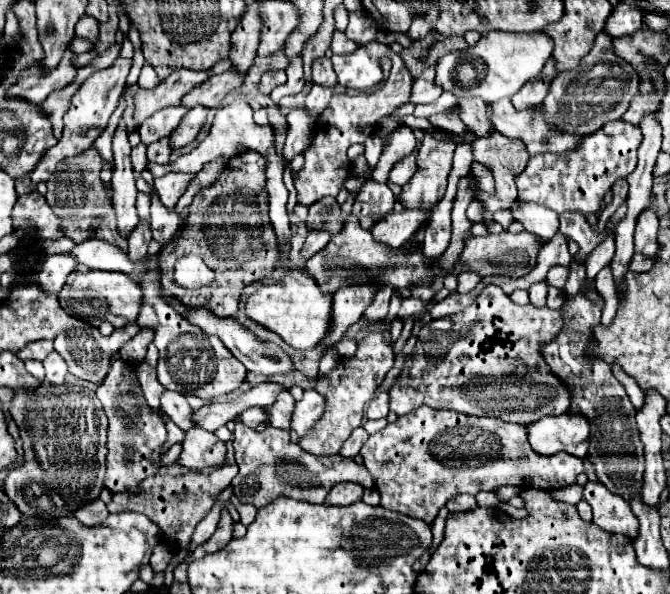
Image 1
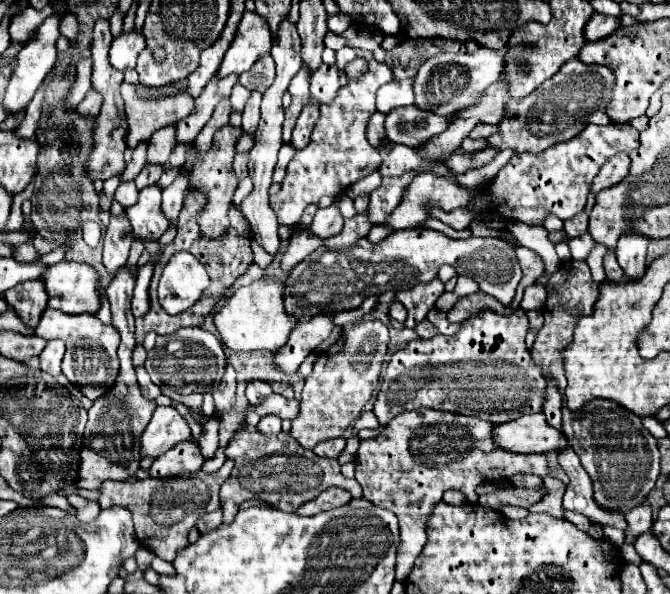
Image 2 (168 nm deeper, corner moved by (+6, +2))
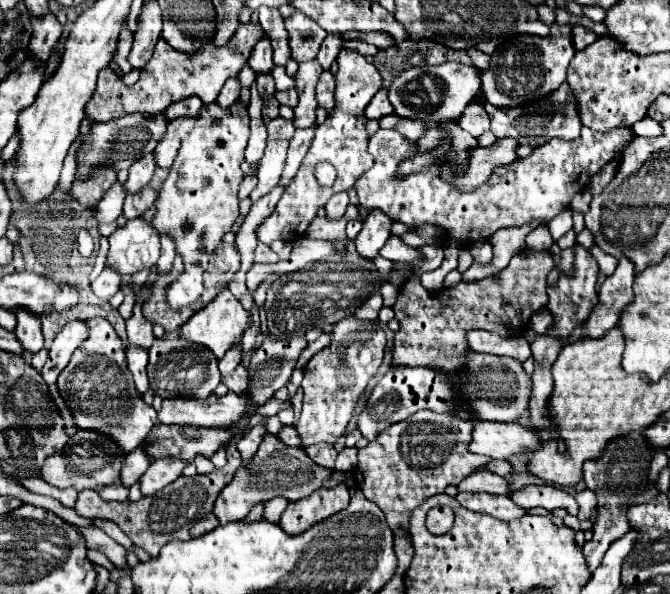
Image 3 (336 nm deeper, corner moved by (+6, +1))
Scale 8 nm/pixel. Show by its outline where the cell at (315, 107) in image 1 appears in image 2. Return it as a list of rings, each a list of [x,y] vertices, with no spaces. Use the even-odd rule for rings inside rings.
[[[311,101],[309,105],[303,107],[297,123],[295,123],[295,129],[293,129],[293,145],[297,145],[297,149],[305,147],[309,143],[309,135],[313,131],[313,125],[319,117],[319,103],[317,101]]]

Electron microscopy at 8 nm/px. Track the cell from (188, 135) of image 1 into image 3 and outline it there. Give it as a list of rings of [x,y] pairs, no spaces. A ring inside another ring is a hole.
[[[145,154],[145,158],[141,158],[141,162],[135,162],[129,168],[129,178],[123,184],[125,194],[137,194],[141,188],[147,186],[147,182],[151,180],[155,172],[155,162],[153,162],[153,154]]]

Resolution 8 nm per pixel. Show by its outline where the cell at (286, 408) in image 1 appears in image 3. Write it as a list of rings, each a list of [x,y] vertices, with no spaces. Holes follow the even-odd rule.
[[[237,366],[237,368],[233,370],[233,374],[221,376],[221,382],[223,382],[229,390],[233,390],[235,394],[243,394],[243,392],[245,392],[245,384],[249,382],[249,380],[247,380],[247,368]]]

